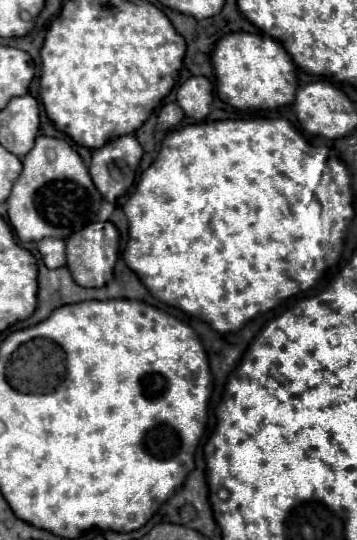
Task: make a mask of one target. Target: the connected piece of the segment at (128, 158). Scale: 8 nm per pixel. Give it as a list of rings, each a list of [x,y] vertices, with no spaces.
[[[133,135],[117,137],[105,147],[93,151],[89,173],[107,201],[115,201],[135,183],[141,157],[143,147]]]

